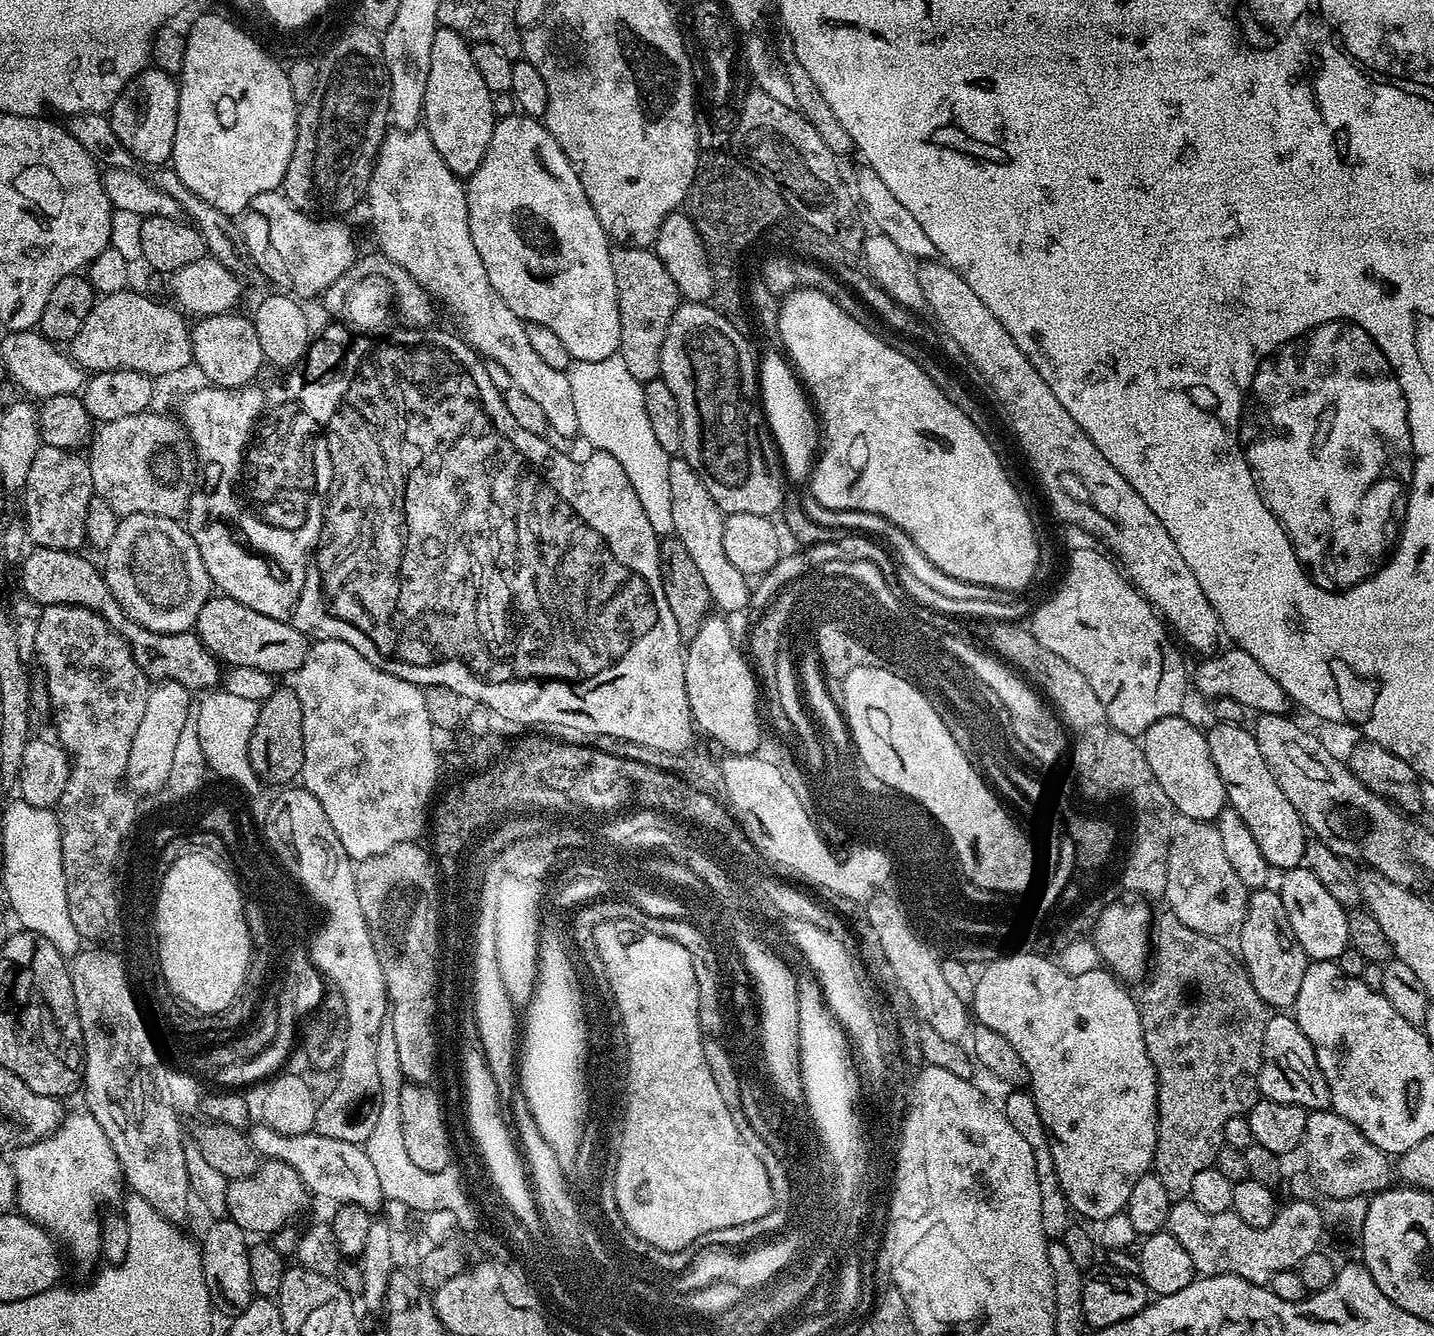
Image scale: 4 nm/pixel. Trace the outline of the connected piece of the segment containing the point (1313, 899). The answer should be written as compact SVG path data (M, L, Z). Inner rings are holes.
M1303 866L1287 869L1278 883L1282 906L1286 906L1286 918L1294 930L1294 938L1306 950L1309 961L1339 961L1342 950L1350 947L1348 942L1348 912L1322 887L1322 882Z

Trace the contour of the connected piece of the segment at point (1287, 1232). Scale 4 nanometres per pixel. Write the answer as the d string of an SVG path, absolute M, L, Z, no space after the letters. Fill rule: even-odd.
M1180 1198L1175 1201L1168 1215L1166 1231L1190 1254L1190 1262L1194 1262L1197 1273L1200 1276L1237 1276L1251 1284L1267 1285L1282 1270L1291 1268L1299 1269L1302 1258L1306 1254L1317 1251L1321 1247L1320 1239L1324 1236L1326 1221L1321 1205L1312 1200L1287 1201L1288 1205L1281 1207L1276 1213L1274 1222L1270 1226L1259 1228L1258 1226L1246 1226L1242 1218L1238 1218L1236 1212L1223 1212L1222 1214L1210 1214L1210 1210L1202 1210L1193 1200Z

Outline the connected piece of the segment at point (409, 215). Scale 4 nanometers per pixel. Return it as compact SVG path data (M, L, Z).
M423 126L411 130L389 130L384 135L368 183L366 204L369 204L368 212L376 223L376 240L380 243L382 255L406 269L410 278L416 279L425 291L431 293L441 305L444 303L448 307L449 314L460 327L458 332L464 343L475 348L481 357L498 362L510 374L512 387L522 390L522 394L534 398L534 402L542 406L553 433L556 431L560 436L575 437L580 427L578 410L574 410L574 390L569 373L553 370L547 362L538 358L538 353L530 347L530 341L526 338L525 321L514 314L514 310L502 302L502 294L490 286L490 278L486 278L486 266L482 266L482 257L474 247L474 238L470 238L465 185L461 177L455 176L450 166L442 162L442 154L434 150L434 142L430 142L430 134Z

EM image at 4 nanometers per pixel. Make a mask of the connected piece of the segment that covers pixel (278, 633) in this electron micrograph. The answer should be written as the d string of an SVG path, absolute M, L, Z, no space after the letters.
M223 594L213 595L205 602L196 619L194 631L208 647L209 652L225 665L234 668L250 666L254 670L270 672L276 678L280 678L283 672L288 672L288 674L297 672L302 662L308 657L310 647L309 637L294 626L286 622L278 622L278 618L266 618L266 614L258 614L258 610L250 610L250 606L242 606L234 598Z

